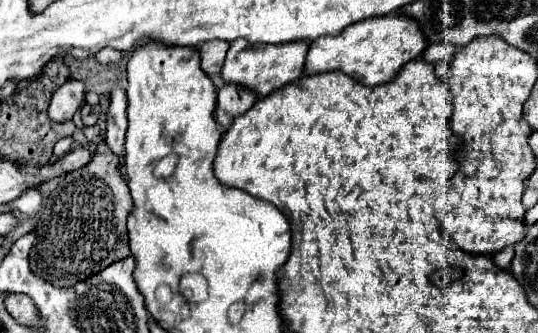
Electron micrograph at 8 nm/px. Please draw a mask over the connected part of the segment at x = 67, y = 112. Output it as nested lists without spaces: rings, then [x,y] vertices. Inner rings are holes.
[[[68,80],[54,92],[48,108],[52,120],[70,120],[84,102],[84,82]]]

